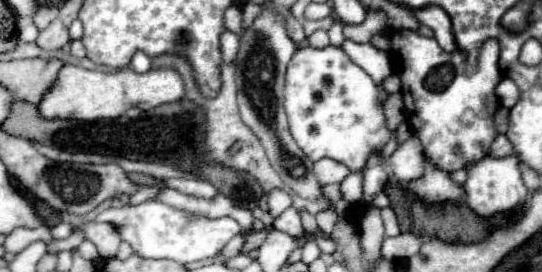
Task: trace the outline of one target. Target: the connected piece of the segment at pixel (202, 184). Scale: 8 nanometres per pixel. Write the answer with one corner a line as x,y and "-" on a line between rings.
165,178
159,180
163,186
167,188
175,188
183,194
191,194
191,196
201,196
201,198
213,198
217,194
217,190
205,182
205,180
189,180
189,178

